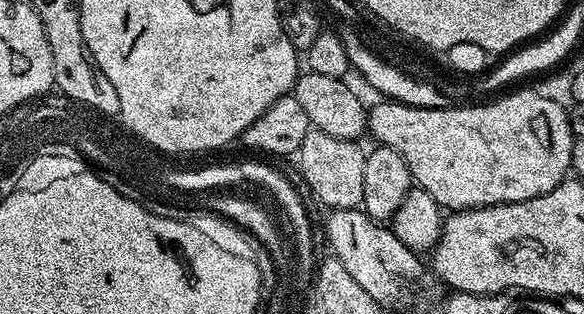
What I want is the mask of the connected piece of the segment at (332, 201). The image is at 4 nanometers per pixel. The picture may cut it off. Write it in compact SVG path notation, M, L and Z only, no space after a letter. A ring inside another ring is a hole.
M310 130L297 152L299 171L307 187L331 211L356 209L365 193L365 151L353 139L333 137L333 133Z

